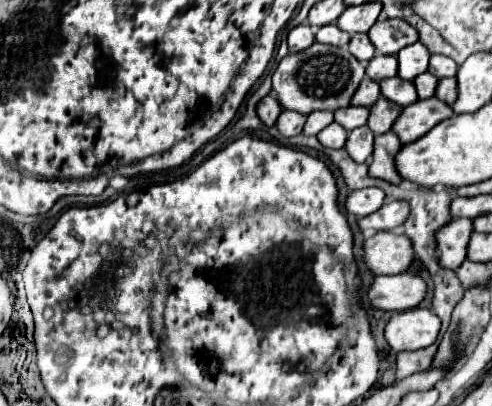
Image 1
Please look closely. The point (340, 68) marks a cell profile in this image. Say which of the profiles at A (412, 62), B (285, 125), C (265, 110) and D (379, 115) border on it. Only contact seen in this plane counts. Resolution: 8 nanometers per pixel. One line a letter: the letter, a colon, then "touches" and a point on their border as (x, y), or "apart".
A: apart
B: touches (295, 110)
C: touches (277, 100)
D: apart

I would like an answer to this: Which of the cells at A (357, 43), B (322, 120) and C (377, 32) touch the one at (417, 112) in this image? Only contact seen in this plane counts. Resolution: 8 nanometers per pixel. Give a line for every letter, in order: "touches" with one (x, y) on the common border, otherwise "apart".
A: apart
B: apart
C: apart

